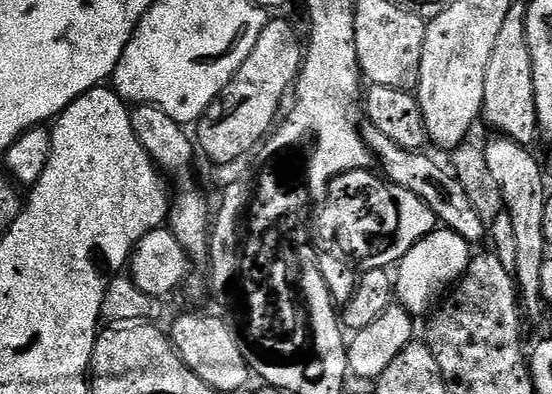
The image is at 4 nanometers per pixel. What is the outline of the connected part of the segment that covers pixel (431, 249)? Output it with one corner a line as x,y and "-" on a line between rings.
439,228
424,236
396,266
396,298
402,309
412,316
429,315
435,303
462,277
471,257
471,244
452,230

